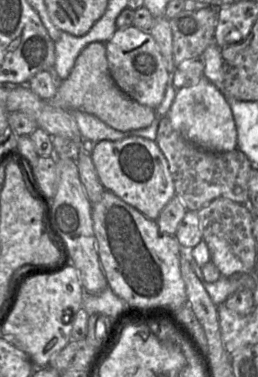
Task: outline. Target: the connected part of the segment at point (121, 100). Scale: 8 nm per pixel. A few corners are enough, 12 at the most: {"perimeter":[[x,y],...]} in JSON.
{"perimeter":[[106,46],[83,48],[55,96],[123,132],[146,128],[155,109],[133,100],[109,71]]}

